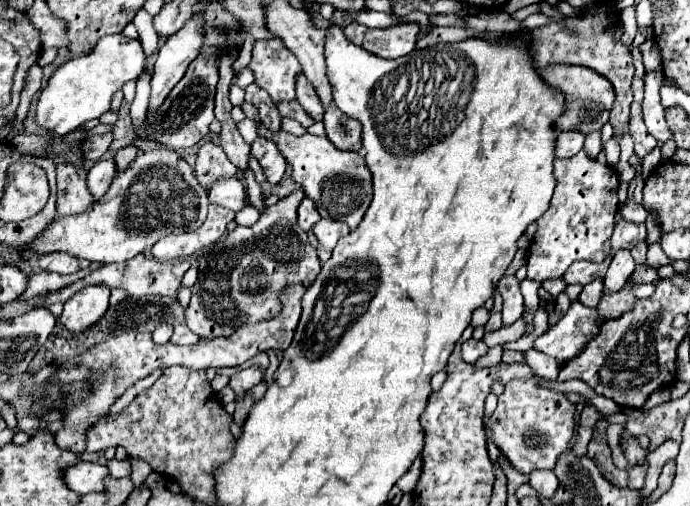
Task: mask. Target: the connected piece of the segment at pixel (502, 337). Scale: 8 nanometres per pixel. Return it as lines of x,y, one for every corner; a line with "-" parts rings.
520,318
515,322
515,324
511,324
511,326
503,326
503,328
495,330
495,332
485,334
485,336
483,336
483,340
485,340
485,344
487,344
487,346
497,346
497,344
503,344
503,342
519,340
519,338
524,335
524,332
525,324

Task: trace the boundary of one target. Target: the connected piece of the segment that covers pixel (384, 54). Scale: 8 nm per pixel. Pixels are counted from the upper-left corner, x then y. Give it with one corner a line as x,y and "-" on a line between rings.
361,24
345,26
345,36
349,42
369,50
379,58
401,58
415,48
419,24
401,24
389,28
367,28

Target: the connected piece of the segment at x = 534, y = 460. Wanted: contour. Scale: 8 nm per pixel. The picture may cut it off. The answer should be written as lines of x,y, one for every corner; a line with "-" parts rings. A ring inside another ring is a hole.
511,380
499,396
499,404
491,416
493,442
507,456
507,460
523,474
535,468
553,468
557,454
569,448
569,434
573,434
575,406
551,388
533,386
533,382

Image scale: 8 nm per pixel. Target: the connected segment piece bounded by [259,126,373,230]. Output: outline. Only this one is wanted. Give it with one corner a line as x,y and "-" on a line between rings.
265,126
259,128
259,134
277,144
279,152
285,156
285,160
291,164
295,172
293,180
301,182
307,198
311,198
317,204
321,218
345,222
351,230
359,226
371,204
373,184
371,184
371,172
365,166
365,160
357,152
341,152
325,136
305,134
297,138
283,130
275,136

